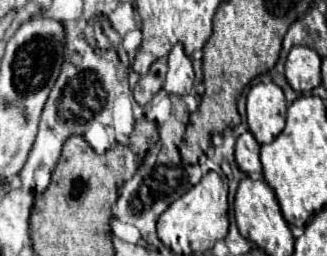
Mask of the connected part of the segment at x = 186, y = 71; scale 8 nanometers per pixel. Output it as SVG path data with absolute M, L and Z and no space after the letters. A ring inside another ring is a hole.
M175 45L169 53L169 71L163 89L169 95L179 95L185 97L193 89L193 67L191 59L183 53L183 45Z

